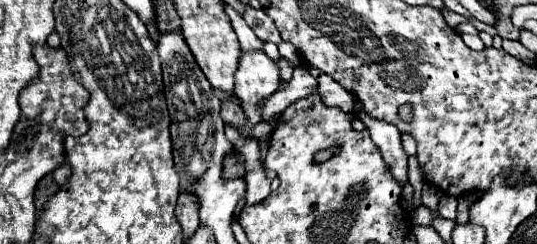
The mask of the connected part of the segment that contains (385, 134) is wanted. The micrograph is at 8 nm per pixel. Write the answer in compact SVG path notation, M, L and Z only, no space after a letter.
M359 103L355 107L357 107L359 115L361 115L363 125L369 129L371 139L379 147L379 151L383 155L383 161L391 169L393 179L403 187L407 183L407 155L405 155L405 151L401 147L401 133L399 133L399 129L395 125L387 123L387 121L379 121L379 119L369 117L361 109Z

